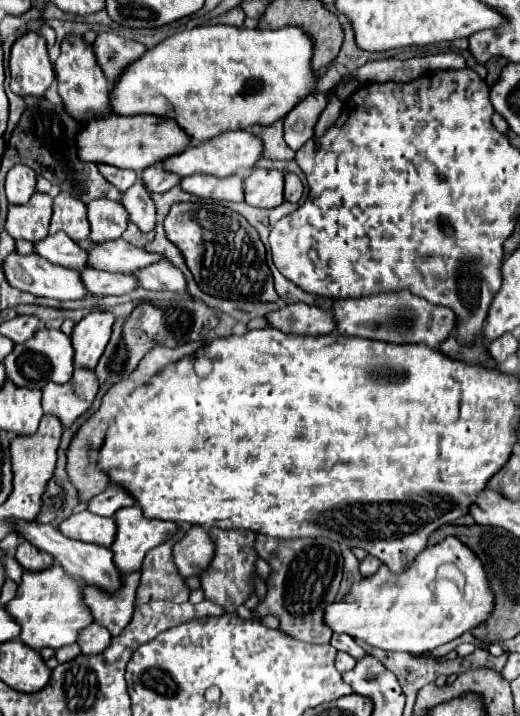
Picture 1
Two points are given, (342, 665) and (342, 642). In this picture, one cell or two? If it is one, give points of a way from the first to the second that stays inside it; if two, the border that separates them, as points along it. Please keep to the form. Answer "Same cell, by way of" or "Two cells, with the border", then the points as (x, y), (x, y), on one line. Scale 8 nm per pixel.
Two cells, with the border (338, 651), (344, 651), (345, 653), (352, 655), (357, 660)

